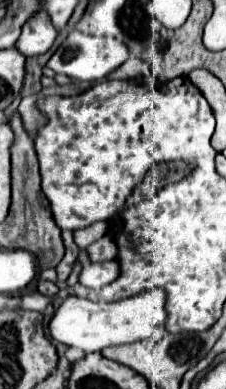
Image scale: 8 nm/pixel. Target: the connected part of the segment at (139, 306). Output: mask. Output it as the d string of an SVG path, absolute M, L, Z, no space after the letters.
M151 288L117 302L91 302L77 296L67 296L63 304L57 308L49 324L49 330L53 340L65 346L81 348L83 352L101 352L103 348L109 348L109 346L143 342L147 338L153 338L159 342L169 334L165 328L165 322L169 316L165 302L167 302L165 290L161 288Z

